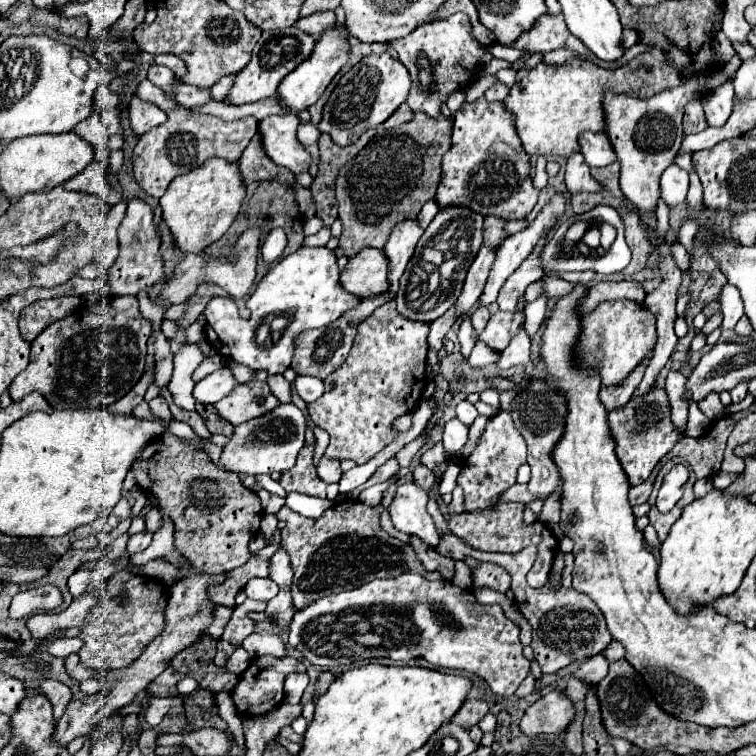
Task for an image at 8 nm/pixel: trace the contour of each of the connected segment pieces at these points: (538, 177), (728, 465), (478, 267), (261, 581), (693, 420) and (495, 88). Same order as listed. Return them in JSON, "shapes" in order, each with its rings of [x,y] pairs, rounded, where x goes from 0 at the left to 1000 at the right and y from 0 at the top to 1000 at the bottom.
{"shapes":[[[[713,206],[710,209],[710,228],[705,233],[705,243],[716,251],[721,243],[724,243],[724,230],[721,230],[721,209],[720,206]]],[[[974,602],[959,606],[959,608],[956,608],[956,616],[954,616],[954,622],[959,622],[959,624],[967,627],[980,627],[984,619],[984,607],[975,604]]],[[[636,325],[628,347],[623,349],[623,354],[618,360],[610,392],[602,399],[602,418],[604,421],[618,418],[626,410],[626,405],[631,402],[631,397],[634,397],[639,381],[642,381],[642,370],[647,365],[647,354],[649,354],[652,344],[655,344],[655,331]]],[[[335,765],[324,775],[327,791],[345,794],[345,796],[356,796],[358,791],[366,788],[366,783],[369,783],[369,775],[358,765]]],[[[911,532],[910,558],[906,569],[907,577],[922,579],[939,563],[938,554],[925,542],[922,533]]],[[[655,108],[649,116],[644,116],[644,122],[642,122],[642,130],[647,132],[647,135],[665,135],[668,132],[668,127],[673,124],[673,114],[668,114],[668,111],[663,111],[663,108]]]]}

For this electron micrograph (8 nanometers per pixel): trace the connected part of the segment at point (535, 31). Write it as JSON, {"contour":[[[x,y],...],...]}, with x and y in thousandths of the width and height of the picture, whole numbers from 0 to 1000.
{"contour":[[[724,19],[718,21],[710,34],[702,37],[702,42],[692,45],[684,56],[681,56],[681,63],[689,63],[689,66],[697,66],[700,71],[721,71],[721,69],[729,69],[729,66],[737,66],[737,63],[755,63],[766,71],[776,71],[776,74],[784,74],[753,40],[750,40],[750,32],[745,26],[742,19],[731,21],[731,19]]]}

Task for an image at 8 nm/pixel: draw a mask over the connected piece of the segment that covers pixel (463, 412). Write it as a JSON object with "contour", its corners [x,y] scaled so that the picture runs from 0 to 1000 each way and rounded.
{"contour":[[[612,529],[612,532],[604,534],[604,553],[607,553],[615,563],[623,563],[631,550],[634,550],[634,548],[631,548],[631,542],[628,542],[628,537],[626,537],[623,532]]]}

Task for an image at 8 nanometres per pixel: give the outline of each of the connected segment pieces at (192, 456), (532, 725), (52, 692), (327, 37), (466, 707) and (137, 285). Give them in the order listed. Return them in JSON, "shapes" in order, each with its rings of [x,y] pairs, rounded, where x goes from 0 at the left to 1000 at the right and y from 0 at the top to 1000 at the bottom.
{"shapes":[[[[218,571],[213,579],[202,582],[176,611],[176,624],[187,648],[197,651],[205,659],[205,667],[213,677],[224,680],[231,690],[234,730],[261,751],[261,757],[303,757],[319,746],[324,746],[332,735],[329,714],[343,704],[343,693],[348,685],[348,672],[343,667],[343,656],[327,648],[313,630],[303,630],[290,622],[282,608],[253,590],[245,590],[234,582],[234,577]]],[[[737,913],[702,931],[687,955],[687,963],[697,974],[708,971],[742,971],[758,952],[758,934],[753,923]]],[[[57,899],[54,902],[54,913],[60,915],[60,921],[67,926],[70,931],[70,950],[78,952],[89,937],[89,931],[94,929],[97,923],[97,915],[83,905],[83,902],[75,902],[75,899]]],[[[440,34],[438,40],[433,40],[419,53],[411,77],[403,79],[398,85],[398,90],[390,90],[382,101],[377,101],[377,106],[369,111],[369,116],[366,116],[369,138],[390,151],[396,151],[398,146],[406,146],[411,138],[417,138],[422,132],[422,127],[430,122],[430,116],[435,114],[435,108],[440,106],[440,101],[459,85],[459,79],[462,79],[459,63],[462,63],[462,56],[459,56],[456,34]]],[[[623,923],[623,926],[615,926],[615,931],[604,939],[604,944],[599,947],[599,955],[612,960],[612,963],[623,963],[628,958],[634,958],[634,952],[647,942],[647,931],[642,926],[634,926],[634,923]]],[[[181,262],[171,265],[168,283],[157,299],[157,331],[160,331],[160,336],[157,336],[155,347],[149,349],[144,370],[142,370],[147,389],[179,392],[187,384],[197,386],[208,373],[216,370],[216,341],[210,336],[210,315],[208,315],[205,299],[202,299],[202,278]]]]}

